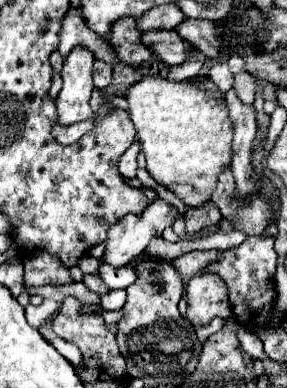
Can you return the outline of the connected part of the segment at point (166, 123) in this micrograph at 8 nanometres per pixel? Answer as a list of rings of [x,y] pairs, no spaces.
[[[148,76],[142,78],[140,82],[132,84],[126,88],[124,98],[128,102],[128,114],[136,130],[138,144],[146,156],[146,170],[152,176],[152,180],[176,194],[186,206],[200,206],[204,204],[214,188],[216,188],[216,178],[220,174],[220,168],[230,166],[232,158],[232,130],[234,124],[228,118],[228,108],[220,100],[218,86],[208,80],[208,84],[198,84],[198,82],[172,82],[166,78],[158,76]]]

